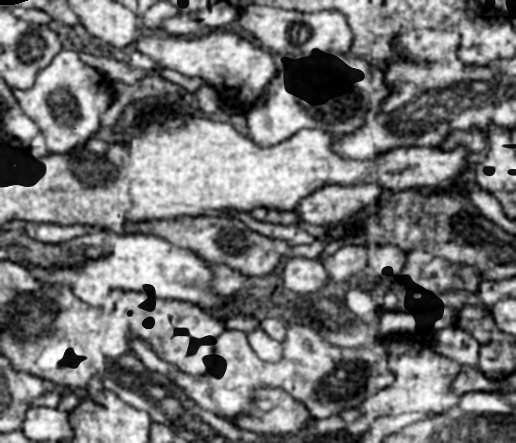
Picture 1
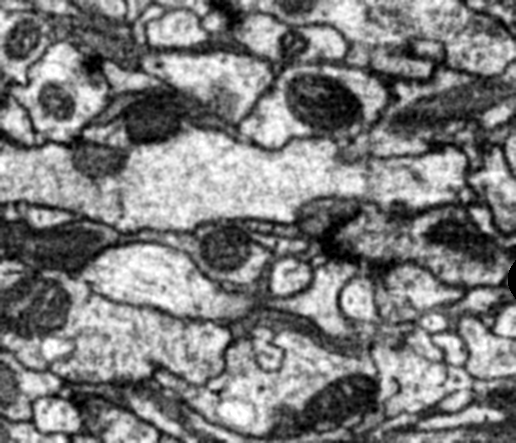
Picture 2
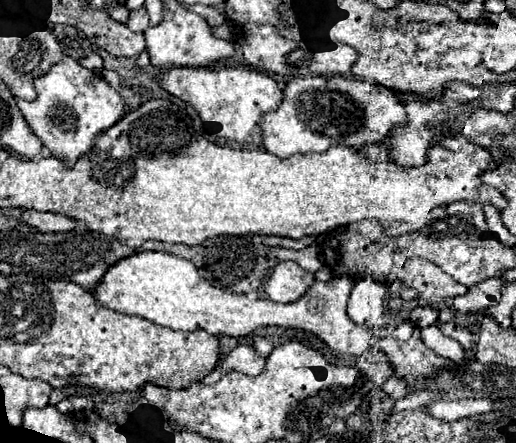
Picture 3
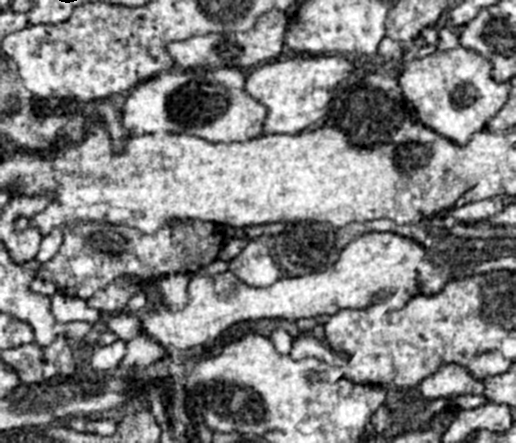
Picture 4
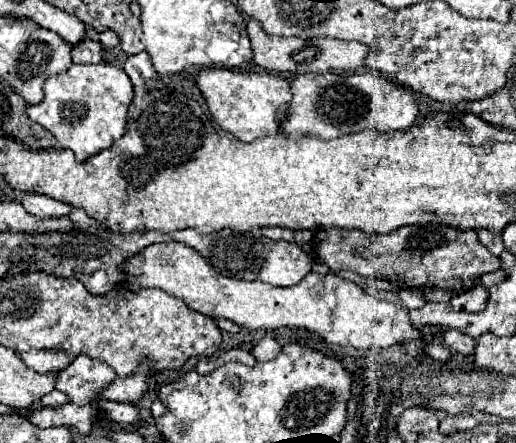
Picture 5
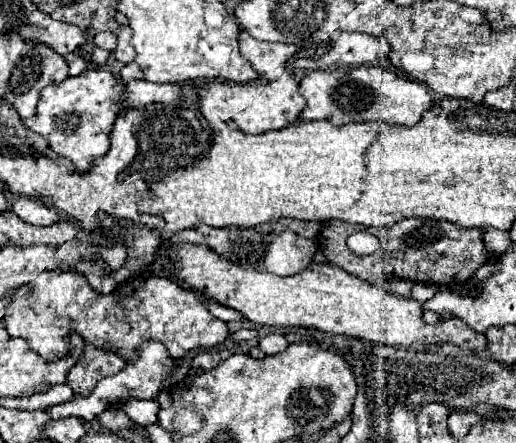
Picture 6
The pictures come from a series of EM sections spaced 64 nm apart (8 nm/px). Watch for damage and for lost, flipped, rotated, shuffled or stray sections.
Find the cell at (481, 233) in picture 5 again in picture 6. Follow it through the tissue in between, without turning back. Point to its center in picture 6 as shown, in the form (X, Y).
(498, 241)

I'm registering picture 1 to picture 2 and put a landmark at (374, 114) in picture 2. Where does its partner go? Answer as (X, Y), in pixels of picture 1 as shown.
(382, 107)

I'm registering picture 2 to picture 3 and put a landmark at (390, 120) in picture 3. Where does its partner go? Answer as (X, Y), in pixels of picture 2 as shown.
(386, 109)

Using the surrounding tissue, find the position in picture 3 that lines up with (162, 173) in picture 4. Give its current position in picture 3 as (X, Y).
(372, 181)

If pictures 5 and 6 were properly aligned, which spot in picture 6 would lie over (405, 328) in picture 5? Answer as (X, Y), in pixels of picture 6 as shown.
(413, 321)

